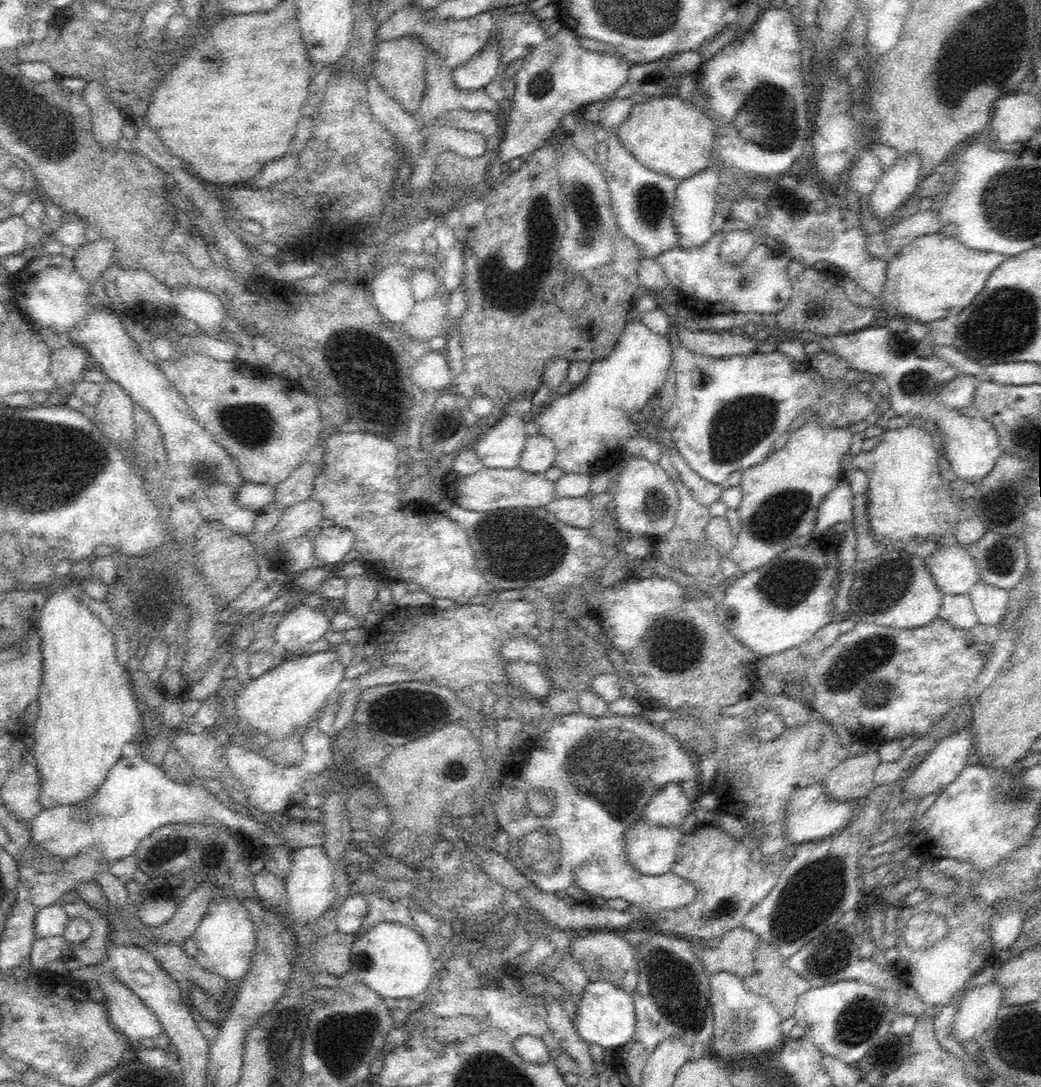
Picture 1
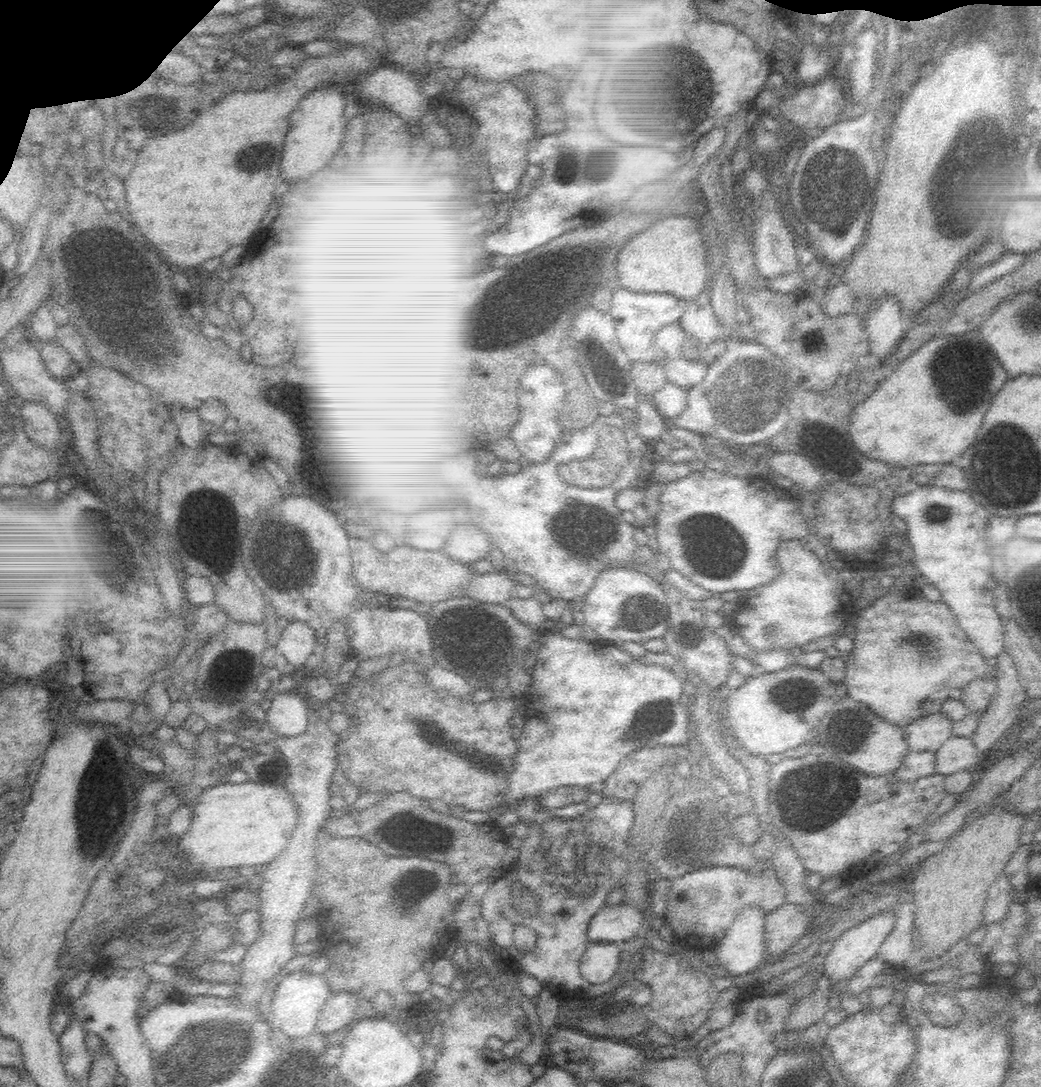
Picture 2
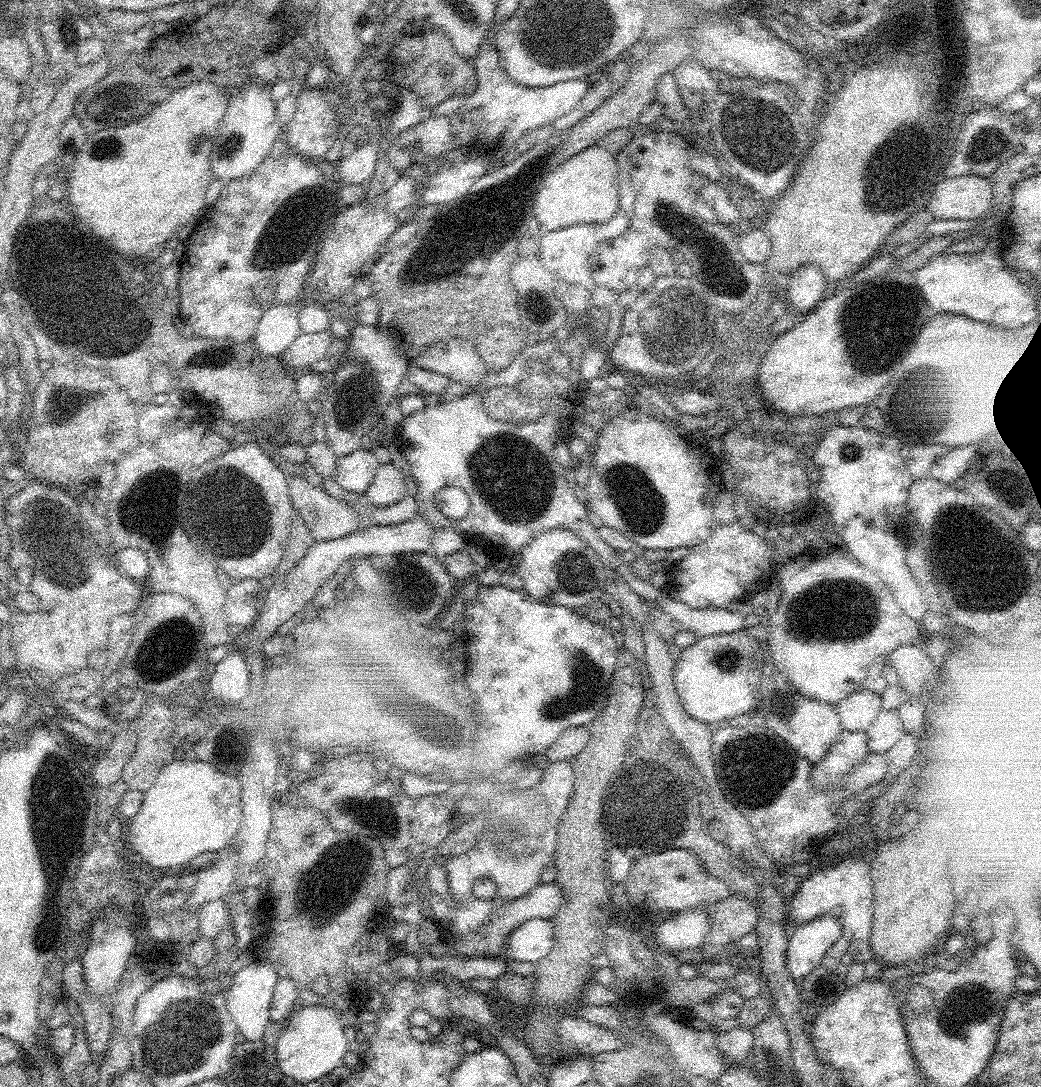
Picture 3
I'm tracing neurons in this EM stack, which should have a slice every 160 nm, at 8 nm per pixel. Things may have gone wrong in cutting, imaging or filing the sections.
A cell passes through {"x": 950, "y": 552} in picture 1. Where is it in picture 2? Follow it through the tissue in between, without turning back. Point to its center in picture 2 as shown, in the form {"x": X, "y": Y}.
{"x": 928, "y": 734}

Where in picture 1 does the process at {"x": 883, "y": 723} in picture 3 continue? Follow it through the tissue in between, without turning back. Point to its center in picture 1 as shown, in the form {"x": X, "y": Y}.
{"x": 990, "y": 603}

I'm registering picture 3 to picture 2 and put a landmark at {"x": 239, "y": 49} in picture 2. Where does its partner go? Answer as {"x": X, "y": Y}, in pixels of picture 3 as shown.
{"x": 180, "y": 35}

